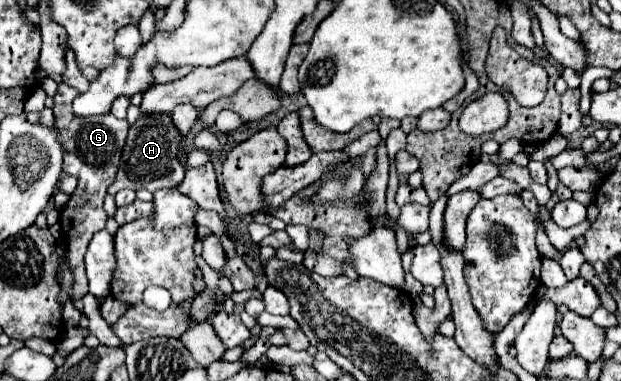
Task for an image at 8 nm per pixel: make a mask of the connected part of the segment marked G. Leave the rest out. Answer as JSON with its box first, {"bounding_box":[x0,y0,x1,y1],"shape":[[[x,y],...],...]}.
{"bounding_box":[53,83,129,297],"shape":[[[61,83],[55,95],[53,113],[55,113],[55,127],[59,131],[57,141],[63,145],[63,173],[77,177],[77,187],[71,193],[71,199],[67,201],[61,213],[61,227],[67,243],[67,265],[73,273],[73,285],[69,295],[83,297],[87,295],[83,257],[93,233],[99,229],[105,229],[107,213],[103,209],[103,199],[107,195],[107,187],[115,181],[115,175],[119,171],[121,151],[125,147],[129,125],[125,119],[117,119],[111,113],[107,113],[105,117],[77,117],[71,107],[77,95],[79,93],[73,87]]]}

